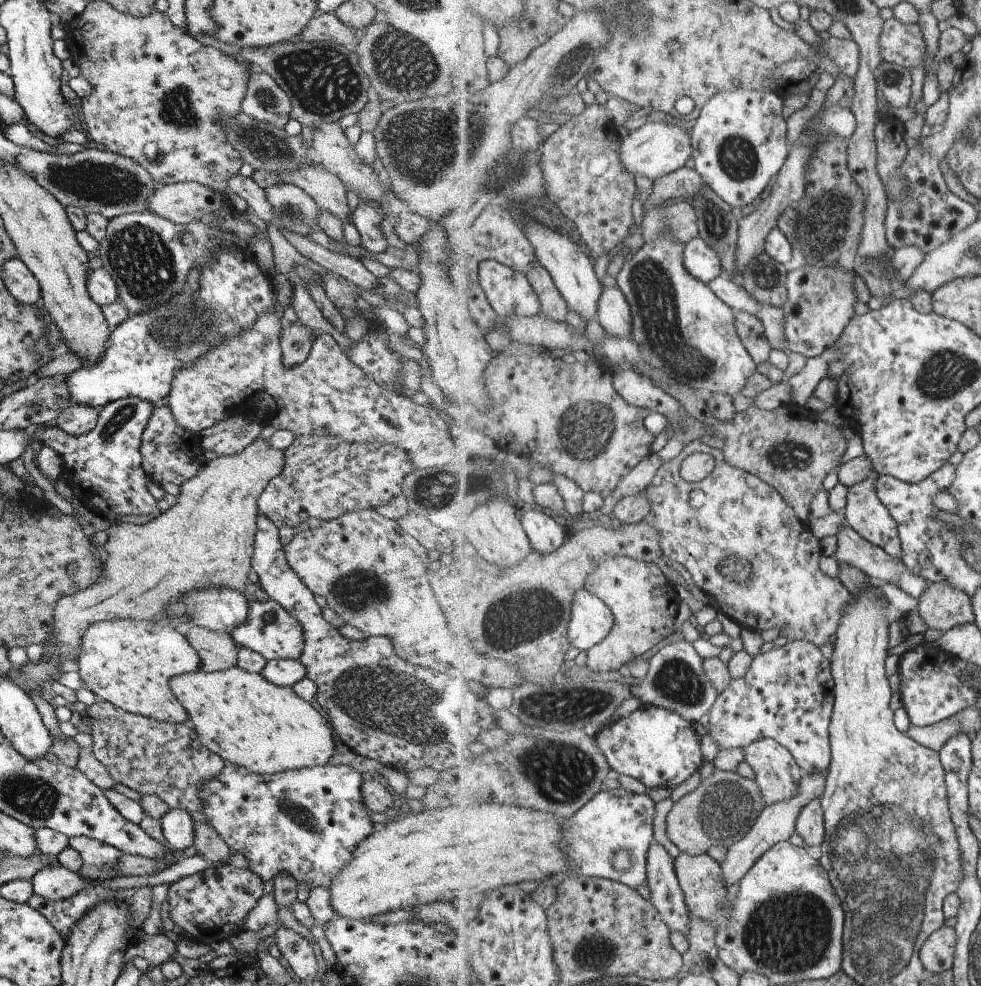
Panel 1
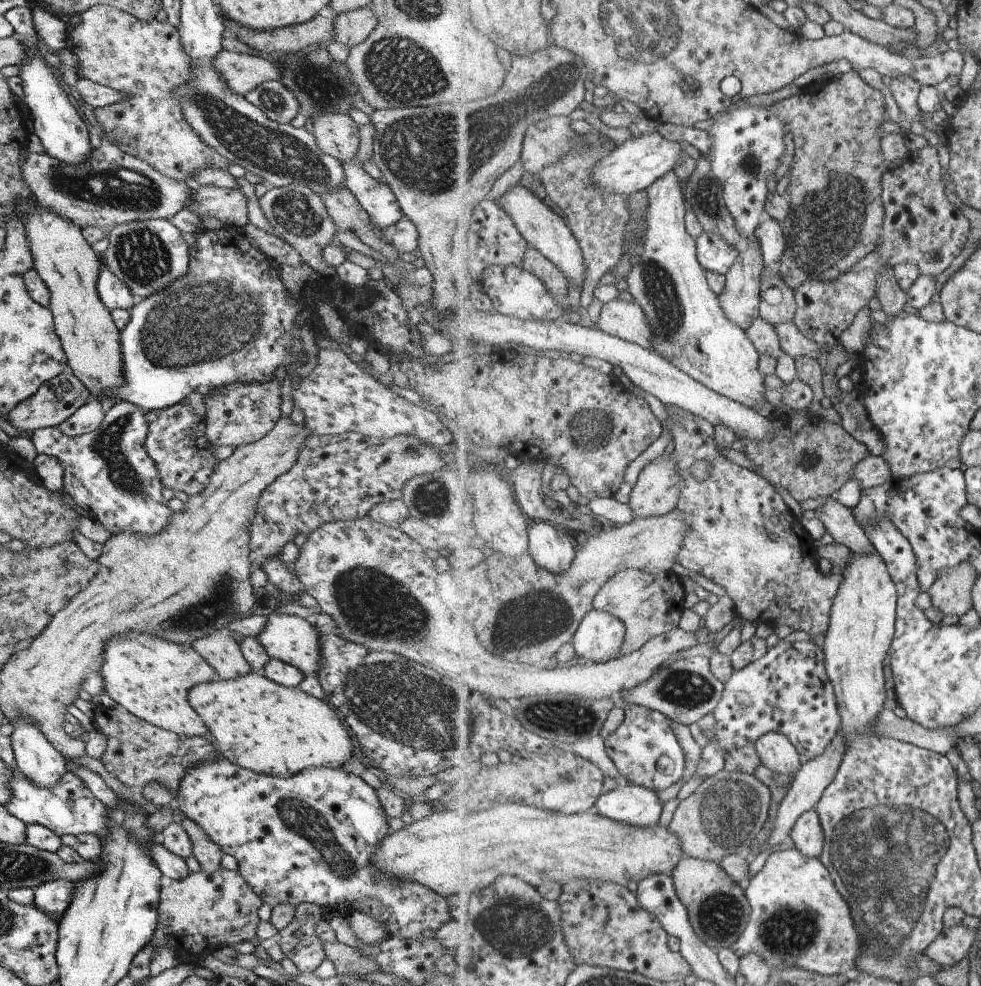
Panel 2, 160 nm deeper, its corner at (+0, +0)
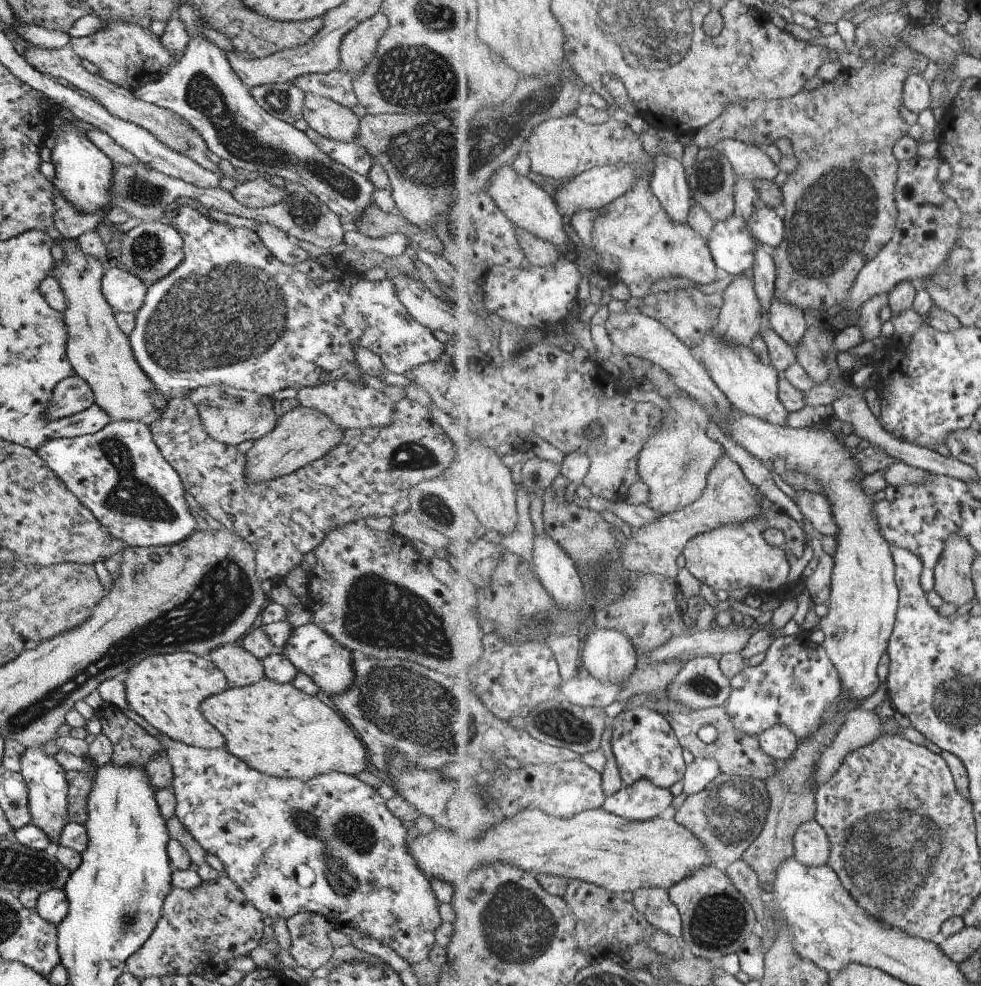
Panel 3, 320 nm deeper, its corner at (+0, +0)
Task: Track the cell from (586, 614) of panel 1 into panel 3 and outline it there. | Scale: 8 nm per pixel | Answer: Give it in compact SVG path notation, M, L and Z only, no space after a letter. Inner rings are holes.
M590 624L583 636L581 664L595 678L623 683L637 666L636 648L619 629Z

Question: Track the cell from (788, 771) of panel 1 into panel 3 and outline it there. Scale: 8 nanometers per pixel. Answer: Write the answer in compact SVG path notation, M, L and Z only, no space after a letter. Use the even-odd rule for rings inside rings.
M778 724L760 734L760 743L773 758L785 760L798 749L799 738L790 726Z

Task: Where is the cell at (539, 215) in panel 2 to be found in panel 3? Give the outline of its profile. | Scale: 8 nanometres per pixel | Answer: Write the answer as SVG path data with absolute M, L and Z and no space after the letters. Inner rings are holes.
M511 164L503 165L491 177L487 192L493 197L497 206L514 222L515 226L524 228L541 238L552 242L555 246L567 244L567 234L563 230L563 212L556 199L547 194L527 178L516 174Z

